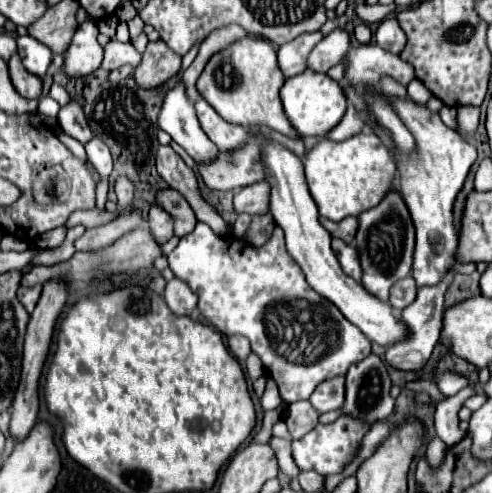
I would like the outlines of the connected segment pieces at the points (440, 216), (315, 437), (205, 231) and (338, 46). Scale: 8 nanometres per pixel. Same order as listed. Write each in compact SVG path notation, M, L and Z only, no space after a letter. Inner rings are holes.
M392 97L394 109L404 121L404 125L410 129L410 133L416 139L416 153L412 155L400 155L394 149L394 143L386 129L378 127L372 117L366 115L366 123L382 137L384 145L394 151L398 171L400 171L400 191L406 199L406 205L410 209L414 227L416 227L416 251L414 251L414 267L412 277L418 287L426 285L438 285L444 281L444 277L452 271L452 265L456 263L456 249L458 249L458 231L454 227L454 201L464 187L466 175L470 167L476 161L476 147L468 141L464 141L456 131L448 129L438 113L430 113L424 105L416 105L410 99L400 101Z
M340 415L334 423L316 425L302 439L292 441L294 463L298 465L298 469L304 469L304 471L312 469L312 471L316 471L320 475L340 473L342 467L354 457L354 451L358 449L358 445L360 445L366 431L368 431L368 425L364 425L362 421L354 421L352 417L344 417L344 415Z
M198 223L196 229L182 237L178 247L168 255L168 267L198 295L200 313L220 333L228 337L242 335L250 341L252 351L266 365L268 375L276 381L280 397L286 403L308 399L318 383L330 377L344 377L346 369L350 369L354 361L362 361L370 355L368 337L356 325L352 325L336 305L310 289L300 265L286 251L284 233L278 225L274 227L274 233L266 245L252 247L242 239L222 239L214 235L206 223Z
M334 29L330 35L326 35L312 51L308 57L308 67L312 71L326 73L330 67L334 67L348 51L350 47L350 37L342 29Z

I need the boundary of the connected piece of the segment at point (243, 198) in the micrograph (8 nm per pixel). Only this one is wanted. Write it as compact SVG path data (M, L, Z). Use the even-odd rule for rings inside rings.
M260 181L248 187L242 187L234 193L234 209L236 213L248 213L248 215L262 215L268 213L268 183Z

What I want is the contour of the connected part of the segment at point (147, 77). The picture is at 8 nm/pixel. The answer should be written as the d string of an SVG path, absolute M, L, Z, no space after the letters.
M162 41L148 43L142 63L134 71L134 79L144 89L156 87L180 71L180 55L170 51Z

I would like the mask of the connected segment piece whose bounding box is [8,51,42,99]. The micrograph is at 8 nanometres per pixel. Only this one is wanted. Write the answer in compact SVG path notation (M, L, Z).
M18 51L8 59L8 69L10 69L10 79L12 85L16 87L16 91L26 97L26 99L38 99L40 91L42 91L42 79L28 73L22 65L22 59L18 55Z

